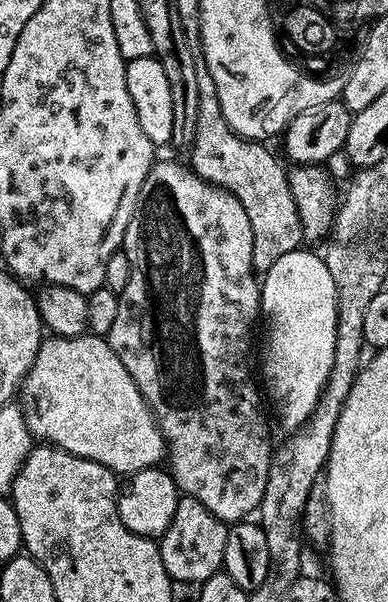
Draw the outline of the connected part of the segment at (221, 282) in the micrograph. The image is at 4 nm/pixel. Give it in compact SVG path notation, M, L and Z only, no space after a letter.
M158 159L137 195L133 217L131 222L127 222L123 250L127 254L127 262L131 262L131 278L127 278L127 286L119 294L119 314L115 314L115 323L112 324L107 337L111 350L115 350L119 362L123 362L127 374L133 379L144 400L145 407L152 413L156 428L161 433L167 460L169 456L167 471L177 484L178 493L203 502L203 506L207 506L207 510L215 514L215 518L226 522L244 521L252 517L261 507L271 455L269 420L265 417L266 401L263 399L258 381L256 384L249 377L249 347L253 344L253 323L262 315L261 285L258 273L253 267L251 218L247 218L243 202L239 202L239 198L235 198L235 194L228 189L213 184L210 180L202 180L192 167L185 165L184 168L173 160Z

